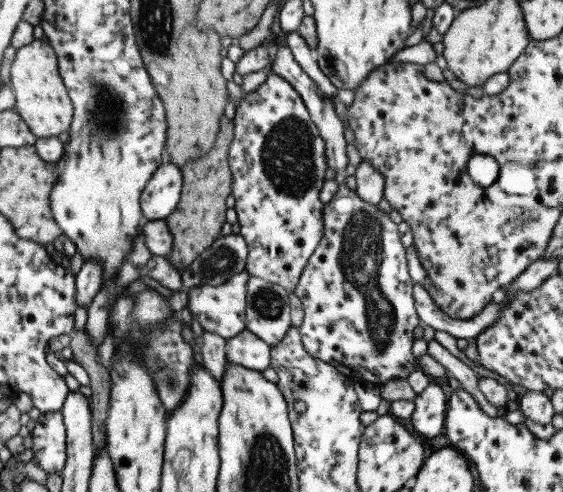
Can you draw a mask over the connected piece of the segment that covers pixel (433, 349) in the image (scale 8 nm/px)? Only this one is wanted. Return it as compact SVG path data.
M436 339L428 341L427 354L436 359L448 374L454 376L456 380L460 381L461 388L472 395L474 400L477 400L478 406L482 409L484 414L490 418L498 418L501 416L501 409L495 407L488 402L484 393L480 390L479 379L480 377L471 367L468 367L460 359L454 357L444 346L440 345Z

